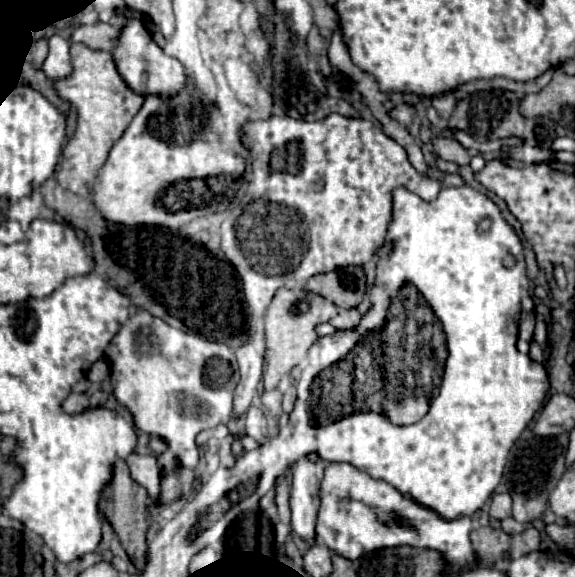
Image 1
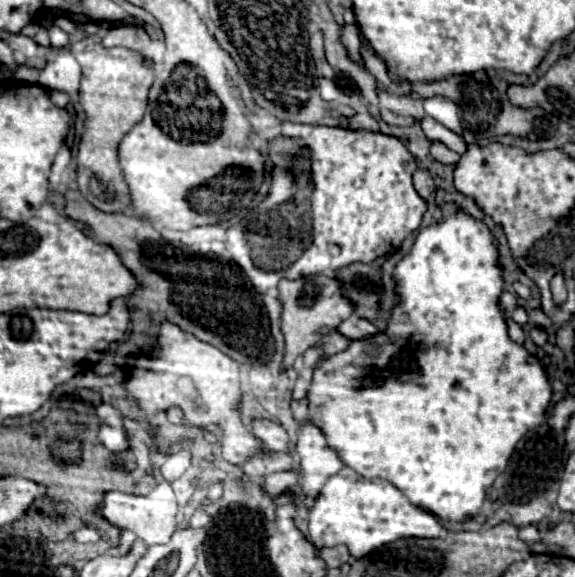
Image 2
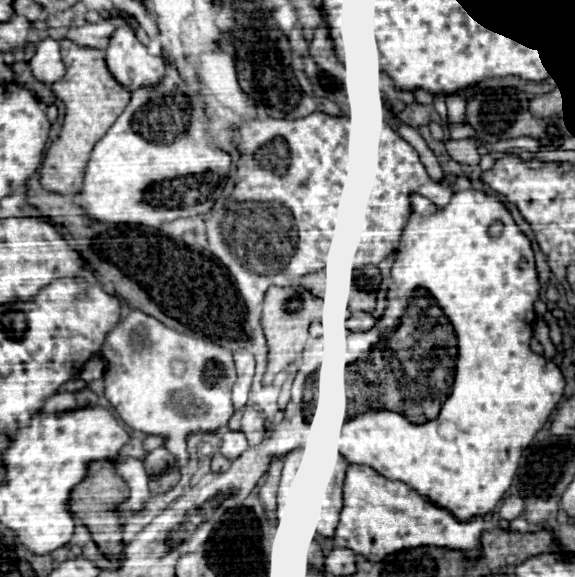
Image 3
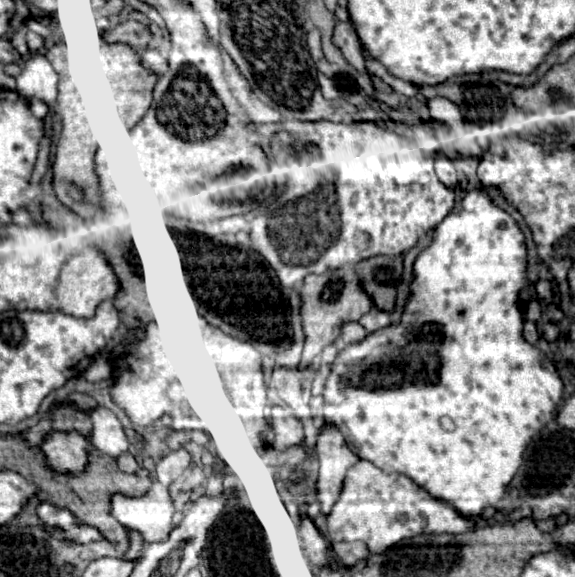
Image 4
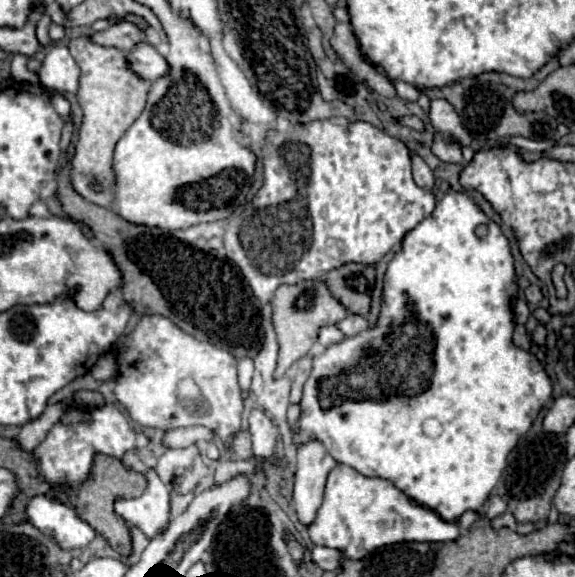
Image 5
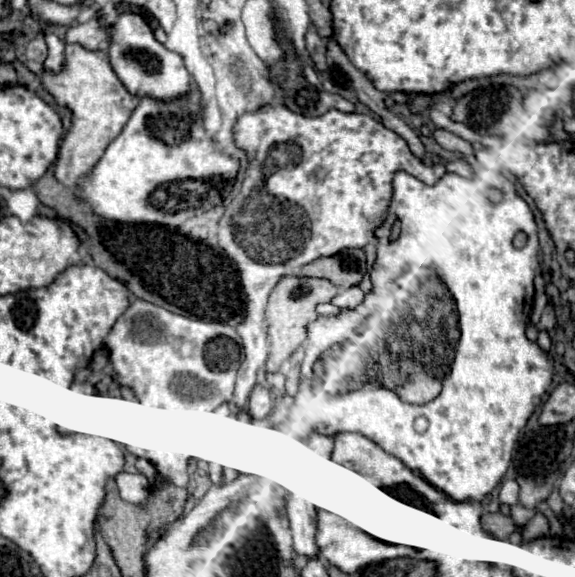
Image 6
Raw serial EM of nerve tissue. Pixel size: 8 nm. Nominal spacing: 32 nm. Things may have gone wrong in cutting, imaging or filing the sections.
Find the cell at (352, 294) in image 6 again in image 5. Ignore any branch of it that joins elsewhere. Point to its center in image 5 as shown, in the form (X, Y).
(353, 324)

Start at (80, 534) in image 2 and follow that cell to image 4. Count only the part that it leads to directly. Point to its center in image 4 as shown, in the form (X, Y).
(83, 534)

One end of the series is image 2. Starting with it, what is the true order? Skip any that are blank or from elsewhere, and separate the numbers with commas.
2, 4, 5, 3, 1, 6

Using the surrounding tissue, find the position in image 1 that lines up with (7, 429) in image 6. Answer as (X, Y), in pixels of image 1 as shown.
(17, 408)

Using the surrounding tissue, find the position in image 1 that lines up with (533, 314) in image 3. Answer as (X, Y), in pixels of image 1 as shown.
(518, 313)

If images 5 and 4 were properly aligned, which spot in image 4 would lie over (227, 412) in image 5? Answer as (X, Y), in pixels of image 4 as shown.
(249, 405)

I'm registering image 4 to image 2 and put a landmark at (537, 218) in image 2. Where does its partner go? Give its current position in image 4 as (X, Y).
(558, 212)

